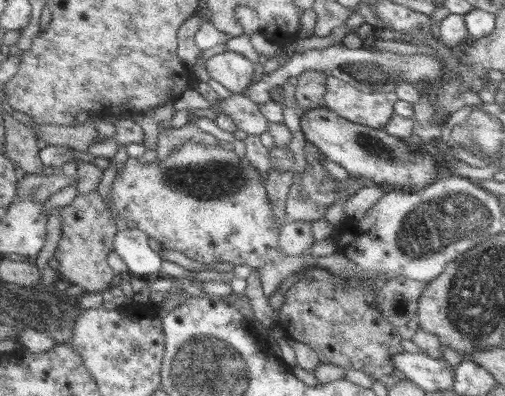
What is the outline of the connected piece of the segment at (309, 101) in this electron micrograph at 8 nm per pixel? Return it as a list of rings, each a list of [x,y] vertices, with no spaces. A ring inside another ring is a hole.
[[[308,71],[298,78],[297,98],[301,111],[323,108],[328,105],[329,76],[326,72]]]

